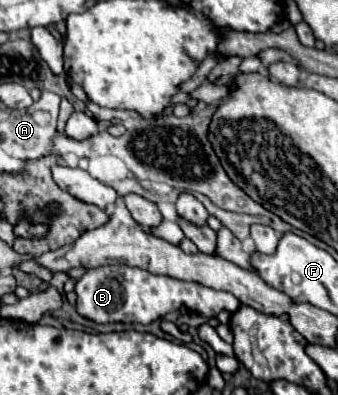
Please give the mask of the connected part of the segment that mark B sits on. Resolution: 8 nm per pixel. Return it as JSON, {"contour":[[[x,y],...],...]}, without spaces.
{"contour":[[[102,266],[102,270],[86,270],[76,282],[78,294],[78,314],[106,324],[106,322],[132,322],[132,324],[150,324],[152,320],[164,318],[168,312],[174,312],[186,306],[190,312],[200,312],[208,318],[216,316],[222,310],[236,312],[242,304],[232,294],[222,290],[210,290],[198,282],[184,282],[170,276],[150,274],[148,270],[138,270],[134,266]]]}

